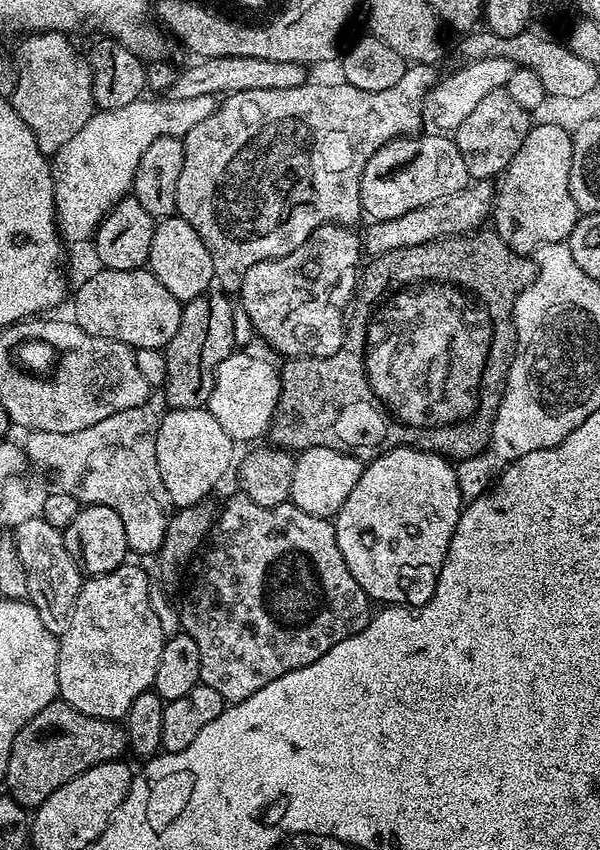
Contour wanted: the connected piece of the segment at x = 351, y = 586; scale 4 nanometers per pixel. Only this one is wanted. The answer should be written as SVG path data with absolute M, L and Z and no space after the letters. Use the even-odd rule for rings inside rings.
M235 494L224 504L220 513L215 513L210 524L210 531L206 537L206 547L199 557L200 569L196 572L196 581L188 588L184 601L179 601L180 627L183 635L194 638L198 645L198 662L200 663L200 683L210 686L210 690L218 690L225 702L237 704L250 694L258 694L262 686L270 686L274 678L282 678L294 670L302 670L302 666L310 666L326 654L326 650L334 650L338 642L358 634L368 625L370 619L370 601L368 595L354 582L354 574L346 566L346 558L342 558L342 550L338 550L338 538L336 526L332 520L323 520L314 514L306 514L306 510L298 510L294 503L279 504L273 508L258 506L250 497L243 494Z

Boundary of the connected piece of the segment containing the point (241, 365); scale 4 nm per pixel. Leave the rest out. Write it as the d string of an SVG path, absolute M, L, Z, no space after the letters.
M234 350L218 366L214 390L207 402L207 410L218 418L218 426L234 441L256 440L267 433L276 416L276 407L280 401L280 373L277 365L263 360L260 356L251 356L248 352Z

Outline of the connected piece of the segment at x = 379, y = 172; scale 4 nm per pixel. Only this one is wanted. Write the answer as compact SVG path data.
M448 134L424 135L386 142L370 158L360 179L360 207L365 217L372 216L368 218L373 221L402 218L410 210L430 206L468 187L466 162L462 162L455 139Z

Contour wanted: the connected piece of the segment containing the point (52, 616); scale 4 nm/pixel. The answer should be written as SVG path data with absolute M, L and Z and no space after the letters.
M43 518L22 522L14 528L18 558L22 558L22 567L26 570L26 586L28 600L38 610L38 618L58 638L63 636L66 626L70 626L70 618L74 606L78 602L78 594L82 583L82 569L76 559L66 550L63 531Z

